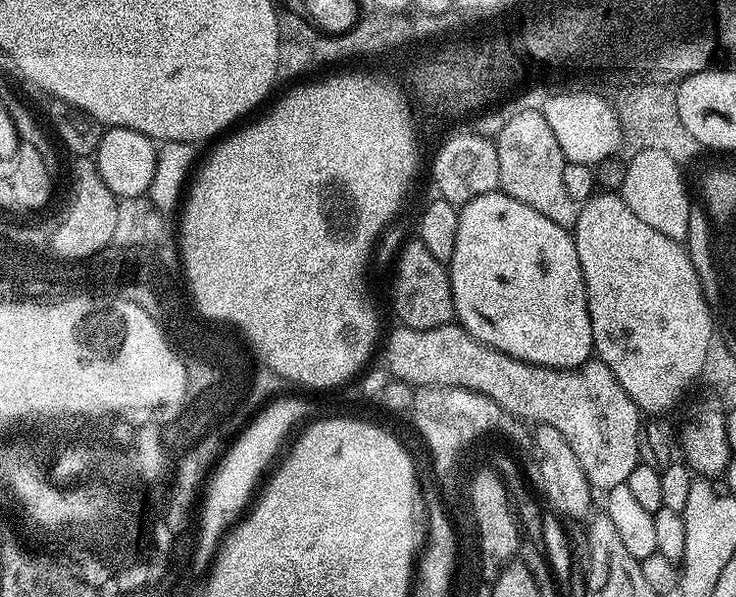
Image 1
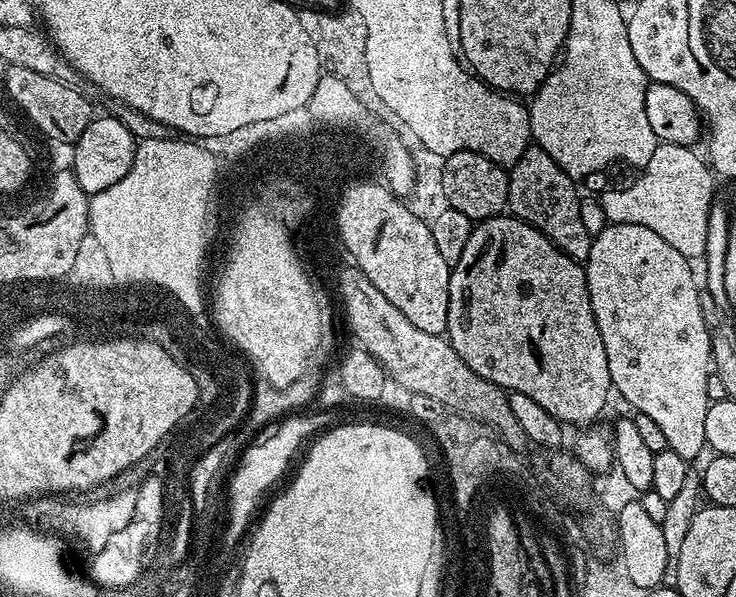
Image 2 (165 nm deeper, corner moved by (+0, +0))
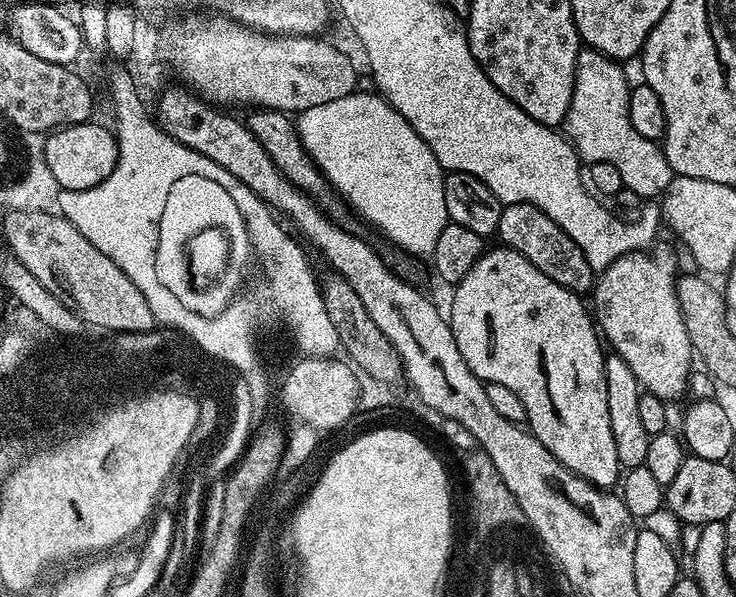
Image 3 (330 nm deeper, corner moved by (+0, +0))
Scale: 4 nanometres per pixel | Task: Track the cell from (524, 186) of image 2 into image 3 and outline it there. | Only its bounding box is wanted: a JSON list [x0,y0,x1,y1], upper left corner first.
[496,205,594,294]

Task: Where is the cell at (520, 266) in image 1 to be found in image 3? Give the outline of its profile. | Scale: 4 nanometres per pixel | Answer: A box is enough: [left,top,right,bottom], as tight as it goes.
[446,247,622,489]

